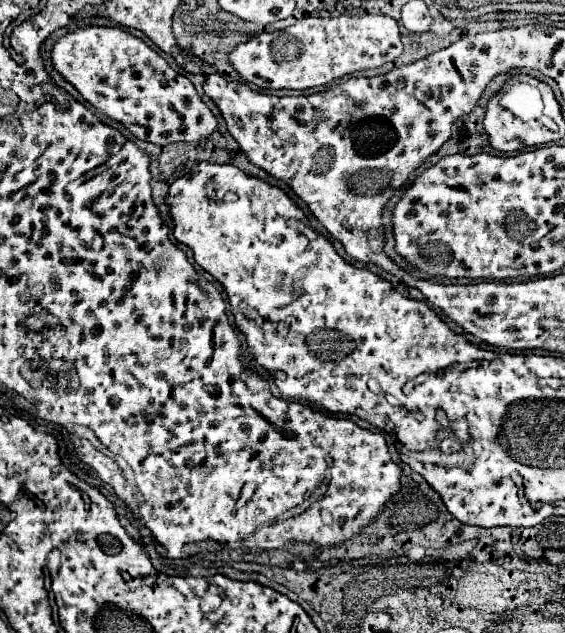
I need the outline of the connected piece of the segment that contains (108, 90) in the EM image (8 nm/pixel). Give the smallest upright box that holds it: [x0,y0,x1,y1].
[53,26,217,146]

